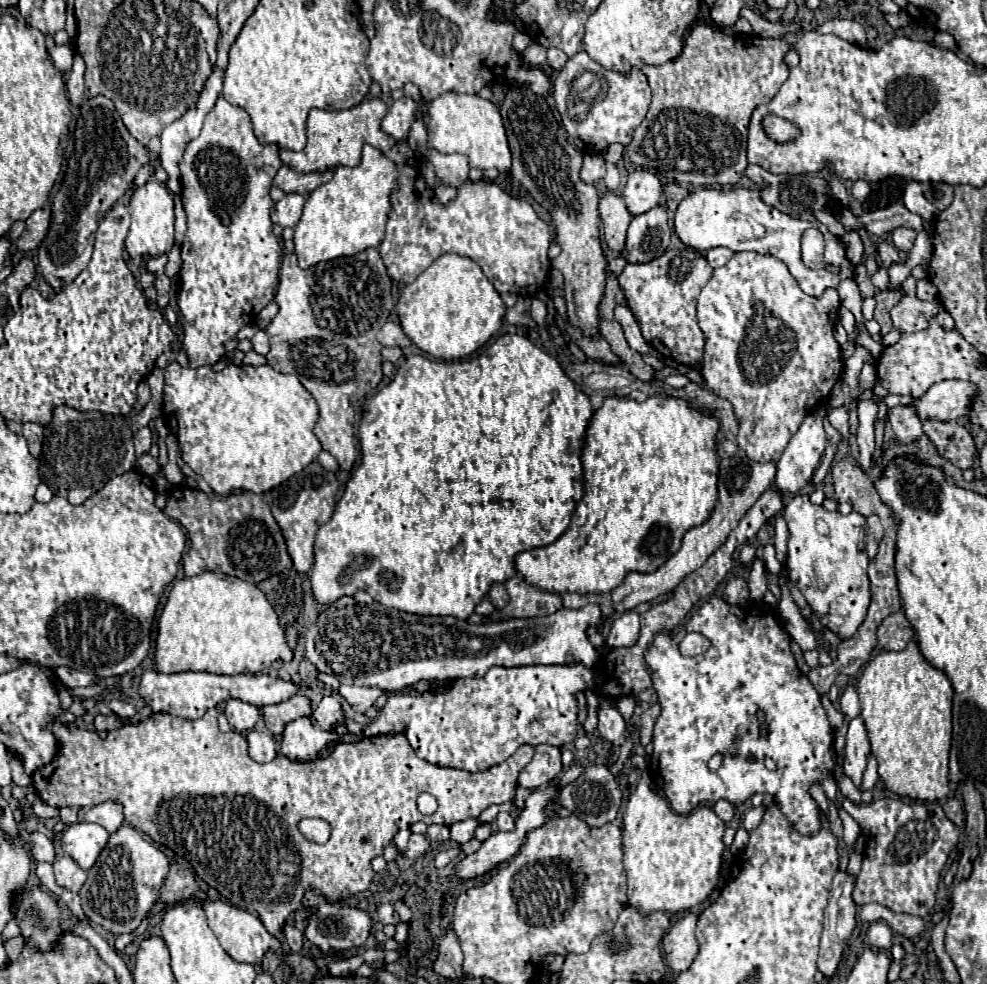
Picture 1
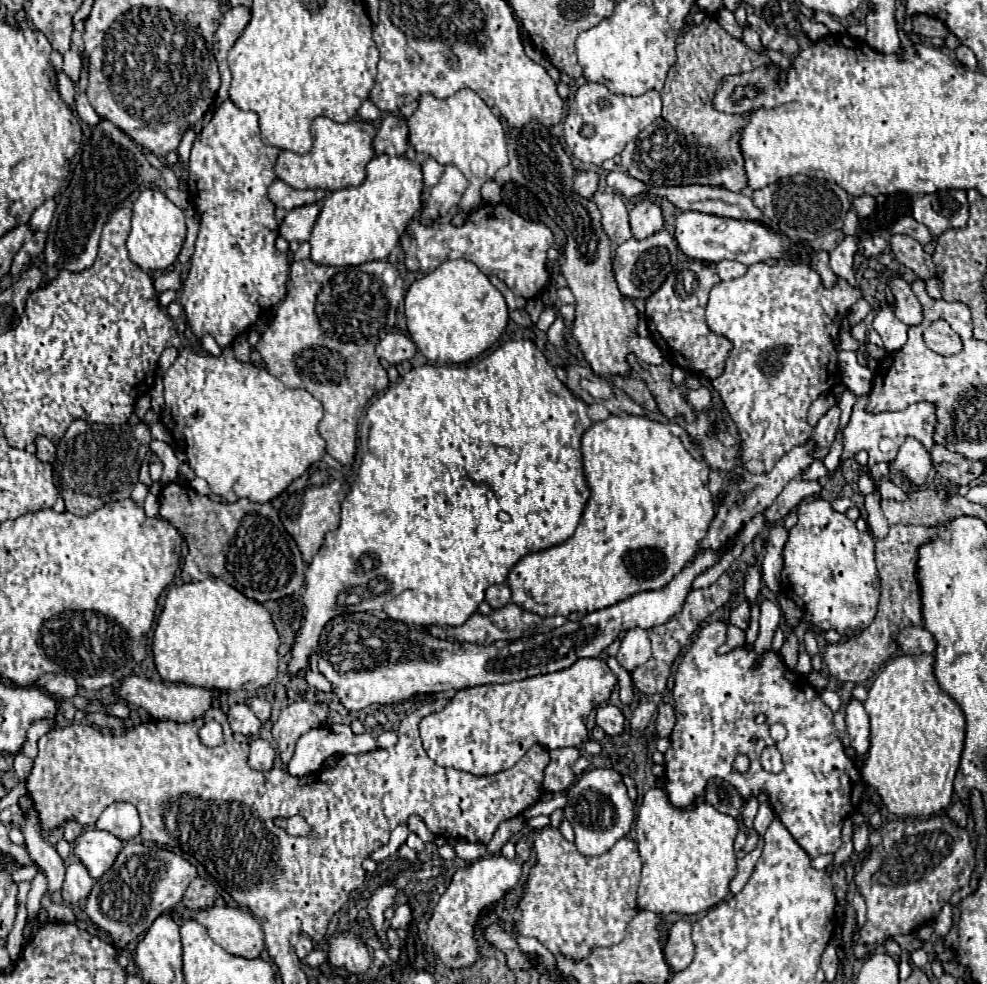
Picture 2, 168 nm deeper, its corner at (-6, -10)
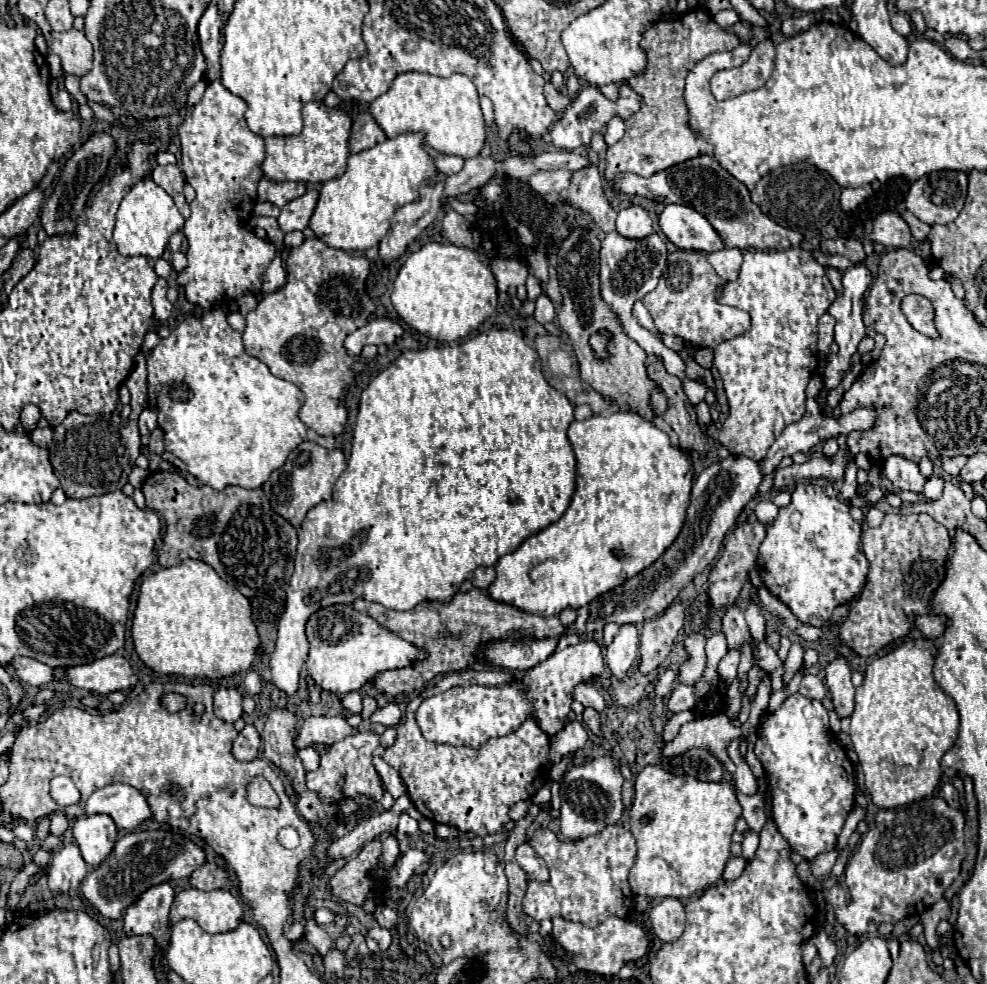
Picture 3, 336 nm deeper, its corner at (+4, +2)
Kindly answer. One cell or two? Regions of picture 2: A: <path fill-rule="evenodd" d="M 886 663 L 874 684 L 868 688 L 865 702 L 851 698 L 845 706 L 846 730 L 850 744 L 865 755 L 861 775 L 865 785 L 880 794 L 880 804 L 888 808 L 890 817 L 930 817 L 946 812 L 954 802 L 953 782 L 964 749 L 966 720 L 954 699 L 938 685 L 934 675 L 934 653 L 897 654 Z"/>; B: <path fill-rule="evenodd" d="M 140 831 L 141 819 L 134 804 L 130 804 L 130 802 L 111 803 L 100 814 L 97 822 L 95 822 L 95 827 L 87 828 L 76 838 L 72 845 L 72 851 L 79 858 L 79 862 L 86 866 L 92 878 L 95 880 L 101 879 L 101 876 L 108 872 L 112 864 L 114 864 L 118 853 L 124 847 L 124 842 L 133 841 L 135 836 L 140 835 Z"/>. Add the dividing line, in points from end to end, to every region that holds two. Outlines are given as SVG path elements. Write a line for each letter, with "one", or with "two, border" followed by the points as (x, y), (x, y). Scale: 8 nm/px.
A: two, border (864, 703), (863, 707), (868, 714), (870, 727), (869, 748), (865, 755)
B: two, border (94, 828), (110, 831), (123, 842)

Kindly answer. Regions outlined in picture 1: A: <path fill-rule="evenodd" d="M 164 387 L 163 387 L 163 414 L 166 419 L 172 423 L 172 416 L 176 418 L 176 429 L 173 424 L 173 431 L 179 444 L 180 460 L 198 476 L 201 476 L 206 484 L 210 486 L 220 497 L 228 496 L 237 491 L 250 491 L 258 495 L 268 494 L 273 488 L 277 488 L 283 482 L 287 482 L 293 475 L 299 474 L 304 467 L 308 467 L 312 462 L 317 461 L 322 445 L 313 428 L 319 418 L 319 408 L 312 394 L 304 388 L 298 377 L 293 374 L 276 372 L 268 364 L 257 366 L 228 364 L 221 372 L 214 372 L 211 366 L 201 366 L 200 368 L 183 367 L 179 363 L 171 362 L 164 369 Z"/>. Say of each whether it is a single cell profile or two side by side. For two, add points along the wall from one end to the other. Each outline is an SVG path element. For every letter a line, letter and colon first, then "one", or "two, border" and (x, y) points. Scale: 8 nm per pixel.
A: one

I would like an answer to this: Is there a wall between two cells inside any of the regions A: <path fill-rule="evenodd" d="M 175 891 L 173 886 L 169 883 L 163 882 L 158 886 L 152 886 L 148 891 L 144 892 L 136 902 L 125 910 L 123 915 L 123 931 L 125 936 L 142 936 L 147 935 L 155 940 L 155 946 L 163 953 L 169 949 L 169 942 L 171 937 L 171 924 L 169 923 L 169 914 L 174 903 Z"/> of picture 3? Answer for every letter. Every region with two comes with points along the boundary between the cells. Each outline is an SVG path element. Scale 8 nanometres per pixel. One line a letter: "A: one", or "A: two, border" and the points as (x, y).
A: one

